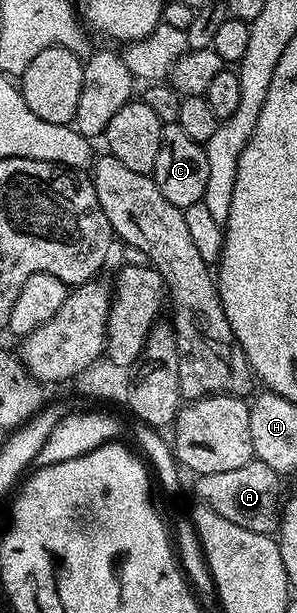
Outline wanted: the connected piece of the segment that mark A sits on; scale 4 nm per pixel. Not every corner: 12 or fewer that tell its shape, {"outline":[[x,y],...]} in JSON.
{"outline":[[253,460],[200,474],[198,501],[213,512],[274,535],[281,475]]}

